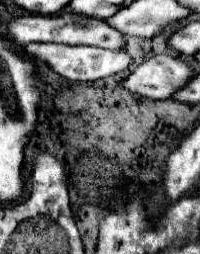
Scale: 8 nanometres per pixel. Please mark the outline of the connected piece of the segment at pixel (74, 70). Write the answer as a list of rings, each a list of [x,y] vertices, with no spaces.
[[[30,43],[26,45],[26,51],[50,65],[56,73],[70,81],[96,81],[104,79],[116,73],[122,73],[130,65],[130,55],[126,51],[108,51],[100,47],[70,47],[70,45],[58,45],[58,43]]]

